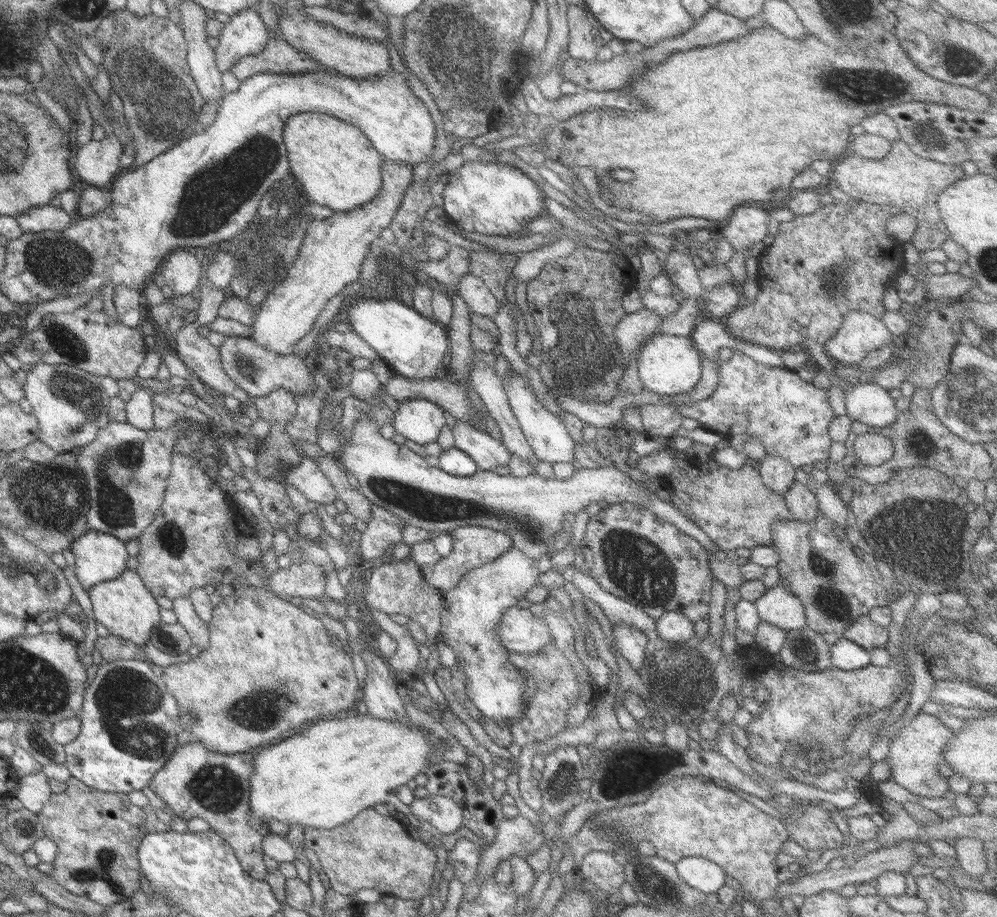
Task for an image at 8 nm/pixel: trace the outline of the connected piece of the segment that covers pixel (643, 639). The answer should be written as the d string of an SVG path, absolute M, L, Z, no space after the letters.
M617 624L613 628L613 637L616 639L617 652L638 673L645 665L647 636L643 632L625 624Z

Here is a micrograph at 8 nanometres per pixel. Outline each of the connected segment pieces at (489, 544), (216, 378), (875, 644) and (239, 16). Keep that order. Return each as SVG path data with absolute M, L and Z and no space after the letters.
M482 526L455 528L451 533L451 537L453 538L453 547L448 556L441 557L441 561L434 566L420 566L425 581L441 592L456 588L457 582L465 574L496 560L513 546L513 540L507 534Z
M193 322L184 323L174 337L174 352L210 391L222 396L234 396L241 402L250 397L224 372L219 348L200 336L198 326Z
M864 615L844 631L843 637L869 651L885 646L888 640L888 629L874 624L868 615Z
M257 8L242 10L230 16L215 47L216 64L220 72L229 71L242 57L264 50L271 37Z

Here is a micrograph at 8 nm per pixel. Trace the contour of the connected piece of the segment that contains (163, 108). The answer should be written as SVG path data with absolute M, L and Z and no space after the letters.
M116 10L99 22L94 34L102 50L102 68L108 74L111 88L124 102L125 130L134 137L135 161L138 167L150 162L159 154L202 131L198 116L205 100L190 74L187 59L187 44L179 24L168 17L158 17L152 12L139 17L128 10Z

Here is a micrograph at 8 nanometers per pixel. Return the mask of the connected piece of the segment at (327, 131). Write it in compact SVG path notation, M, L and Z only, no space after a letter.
M322 113L292 115L283 125L282 141L287 148L289 174L304 188L300 194L312 204L347 212L371 202L382 184L383 156L358 127Z

